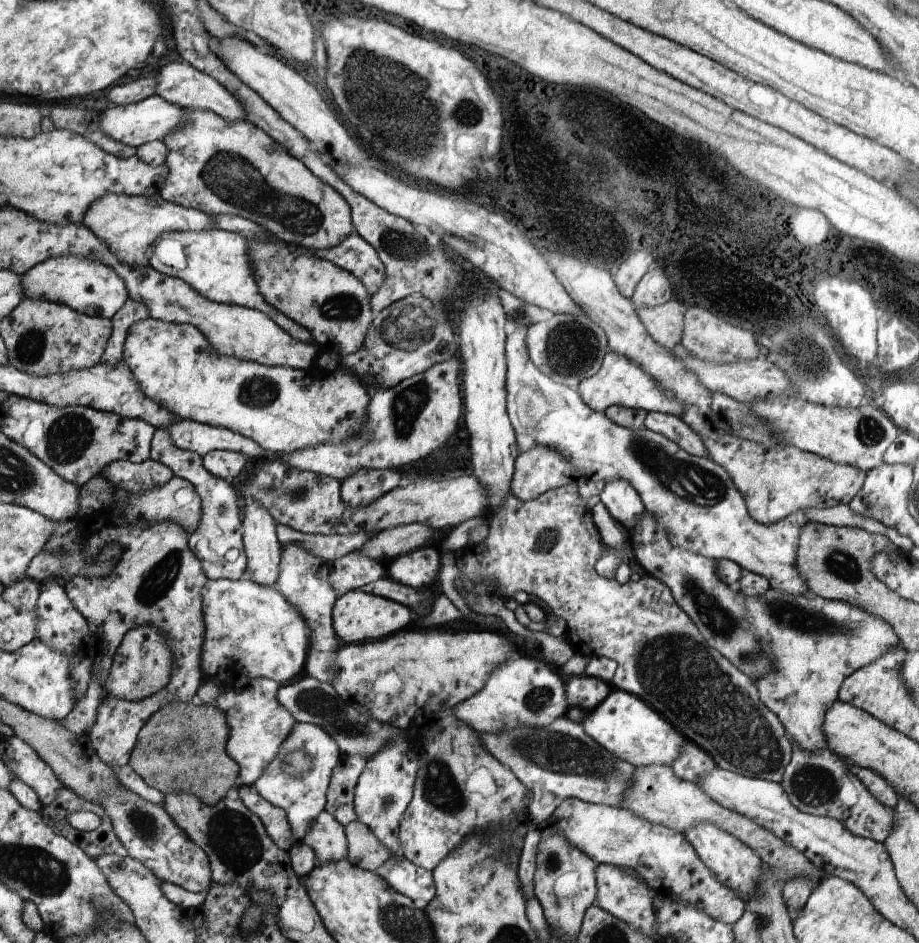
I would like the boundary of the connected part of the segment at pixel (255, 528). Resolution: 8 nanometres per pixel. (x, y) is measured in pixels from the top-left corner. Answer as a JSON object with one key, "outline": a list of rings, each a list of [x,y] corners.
{"outline":[[[246,500],[242,507],[241,527],[243,527],[242,542],[247,566],[244,577],[259,586],[276,587],[279,565],[281,564],[282,547],[278,540],[277,523],[267,512],[267,508],[257,500]]]}

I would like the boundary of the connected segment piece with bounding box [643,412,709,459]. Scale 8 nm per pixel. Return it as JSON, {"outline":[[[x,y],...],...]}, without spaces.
{"outline":[[[648,412],[643,420],[643,425],[645,429],[665,436],[687,454],[709,459],[707,450],[697,434],[677,416],[669,416],[669,414],[661,414],[661,412]]]}

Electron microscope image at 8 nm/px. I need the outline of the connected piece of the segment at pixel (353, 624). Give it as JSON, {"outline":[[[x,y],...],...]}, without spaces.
{"outline":[[[358,589],[343,593],[335,602],[333,630],[341,643],[361,643],[375,641],[406,629],[409,620],[411,614],[405,605]]]}

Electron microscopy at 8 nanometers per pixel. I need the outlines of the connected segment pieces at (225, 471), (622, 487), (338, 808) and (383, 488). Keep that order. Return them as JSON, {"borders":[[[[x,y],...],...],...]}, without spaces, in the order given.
{"borders":[[[[211,450],[201,458],[203,470],[216,478],[225,479],[227,483],[232,483],[241,474],[247,462],[241,454],[227,450]]],[[[627,480],[605,482],[599,501],[605,506],[609,516],[627,529],[635,524],[635,518],[639,518],[644,510],[637,492]]],[[[363,756],[341,757],[330,775],[325,811],[344,828],[352,821],[356,821],[354,790],[357,788],[358,778],[366,768],[366,762]]],[[[399,469],[357,470],[339,482],[340,498],[352,516],[355,510],[373,504],[377,498],[399,487],[399,480]]]]}

